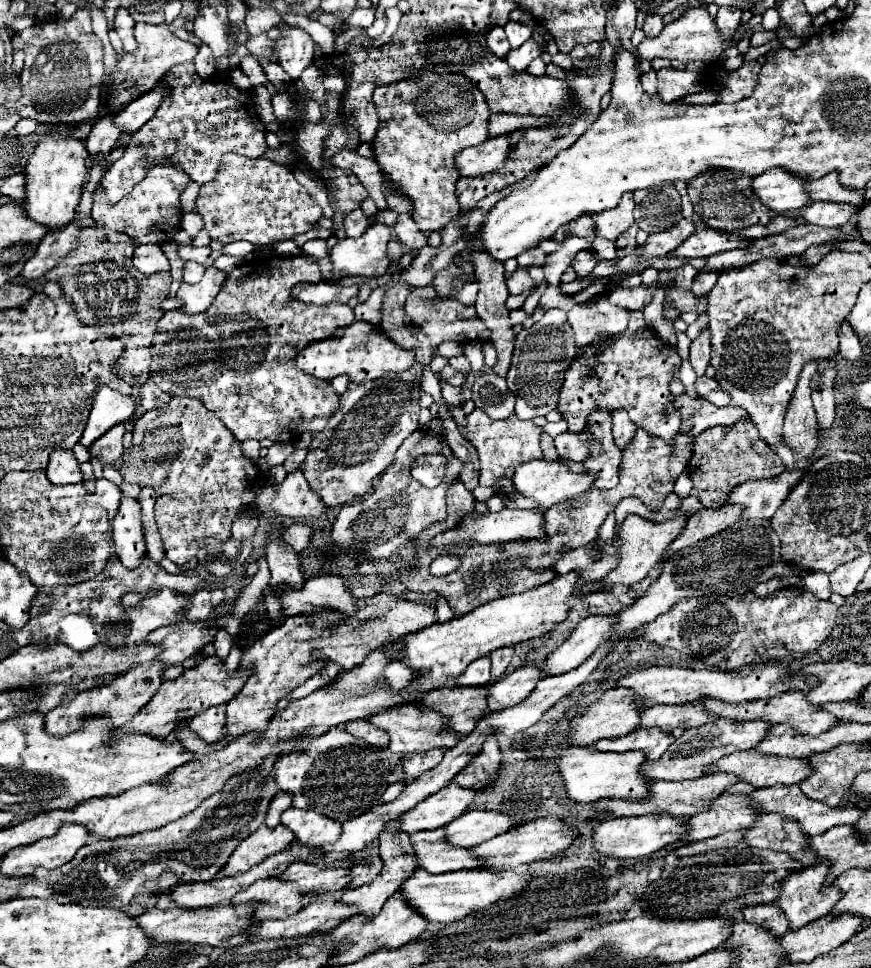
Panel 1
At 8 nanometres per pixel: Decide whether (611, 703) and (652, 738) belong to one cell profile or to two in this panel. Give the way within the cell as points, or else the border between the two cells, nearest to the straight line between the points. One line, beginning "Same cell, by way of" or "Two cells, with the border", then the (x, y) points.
Two cells, with the border (593, 746), (600, 739), (618, 738), (628, 735), (628, 733), (632, 733), (632, 731), (639, 729), (641, 726)

